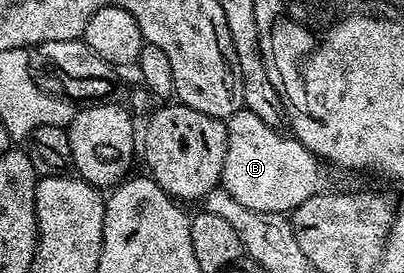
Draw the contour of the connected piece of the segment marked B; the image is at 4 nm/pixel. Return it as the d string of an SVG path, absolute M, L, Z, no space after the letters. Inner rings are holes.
M245 109L231 115L225 124L228 149L221 186L240 205L257 211L289 213L323 190L323 164L300 140L264 125L256 113Z

